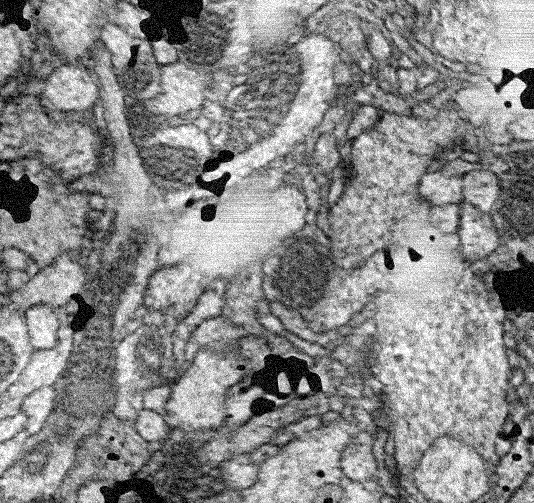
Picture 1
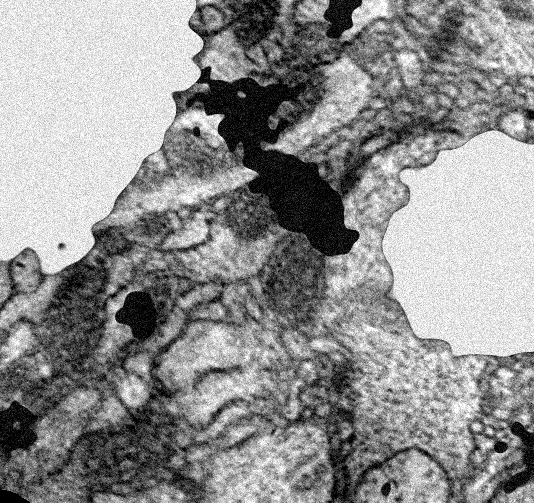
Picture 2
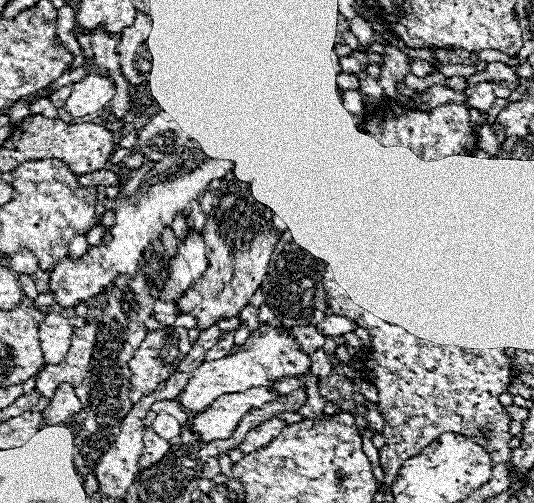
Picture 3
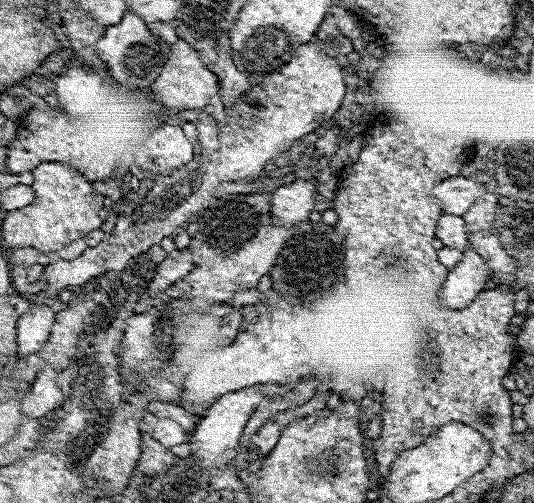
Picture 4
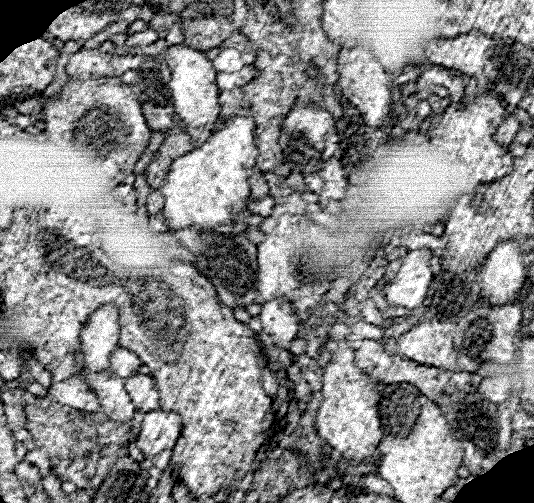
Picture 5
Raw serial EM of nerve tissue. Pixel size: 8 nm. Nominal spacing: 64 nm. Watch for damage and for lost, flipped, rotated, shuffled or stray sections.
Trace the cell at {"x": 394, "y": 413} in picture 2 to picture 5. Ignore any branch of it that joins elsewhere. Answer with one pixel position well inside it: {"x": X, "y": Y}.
{"x": 48, "y": 269}

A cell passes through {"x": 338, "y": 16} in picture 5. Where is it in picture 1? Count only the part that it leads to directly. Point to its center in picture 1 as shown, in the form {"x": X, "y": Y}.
{"x": 38, "y": 404}

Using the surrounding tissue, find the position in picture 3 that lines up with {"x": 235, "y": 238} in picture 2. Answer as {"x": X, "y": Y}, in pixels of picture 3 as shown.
{"x": 230, "y": 252}

